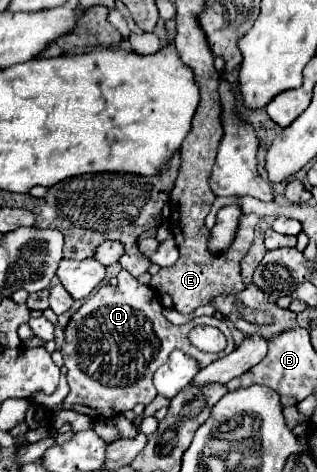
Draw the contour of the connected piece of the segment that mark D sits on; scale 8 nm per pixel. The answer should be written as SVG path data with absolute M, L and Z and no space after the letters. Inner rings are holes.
M126 269L118 273L118 285L102 285L70 319L66 339L62 345L64 365L68 369L70 395L64 409L74 409L90 417L114 417L132 409L136 403L148 405L154 399L152 375L164 365L172 351L180 349L198 361L204 369L212 361L232 353L234 339L224 321L216 317L194 317L190 323L178 327L162 315L162 303L154 289L140 285ZM196 325L214 325L228 337L228 347L220 353L204 353L188 341L188 331Z

